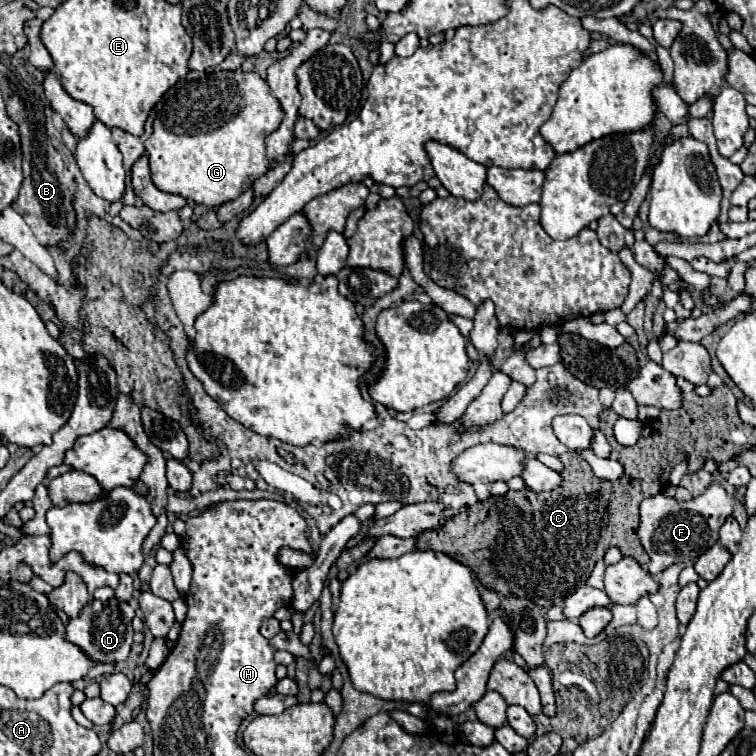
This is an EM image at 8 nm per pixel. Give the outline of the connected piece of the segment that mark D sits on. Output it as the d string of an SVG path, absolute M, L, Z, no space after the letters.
M116 598L104 602L104 610L102 610L102 602L90 600L88 606L84 606L84 610L80 612L80 616L70 620L70 624L66 626L66 638L68 642L80 646L96 662L110 662L110 664L122 662L128 658L132 646L132 636L134 636L132 618L134 618L134 610L128 604L118 602Z

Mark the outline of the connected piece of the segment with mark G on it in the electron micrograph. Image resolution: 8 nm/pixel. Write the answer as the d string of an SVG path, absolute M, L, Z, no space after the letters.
M210 72L198 80L172 88L162 96L162 102L156 104L154 130L144 142L154 186L158 190L180 194L196 204L206 204L212 208L238 198L252 186L256 178L260 178L260 174L264 174L264 170L268 170L270 162L266 158L264 140L276 130L276 126L280 126L280 118L280 102L272 98L268 84L256 72Z

